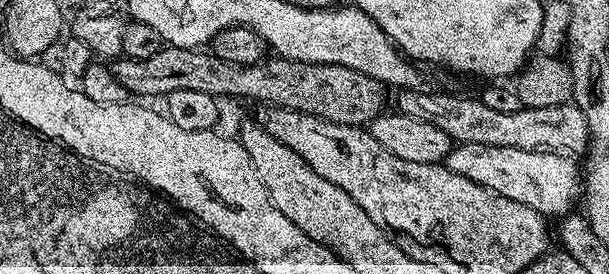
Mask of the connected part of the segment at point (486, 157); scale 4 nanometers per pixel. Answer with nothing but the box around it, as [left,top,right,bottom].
[445,143,581,219]

